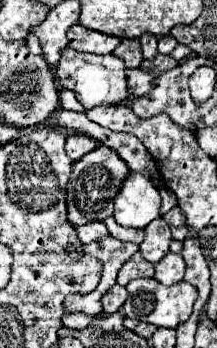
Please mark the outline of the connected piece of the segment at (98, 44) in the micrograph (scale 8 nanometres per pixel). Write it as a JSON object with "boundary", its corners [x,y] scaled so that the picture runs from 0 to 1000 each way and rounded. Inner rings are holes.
{"boundary":[[[341,69],[313,86],[313,115],[323,115],[313,126],[323,138],[359,149],[424,149],[424,155],[516,155],[553,121],[553,109],[535,103],[488,103],[470,92],[406,86],[369,69]]]}

